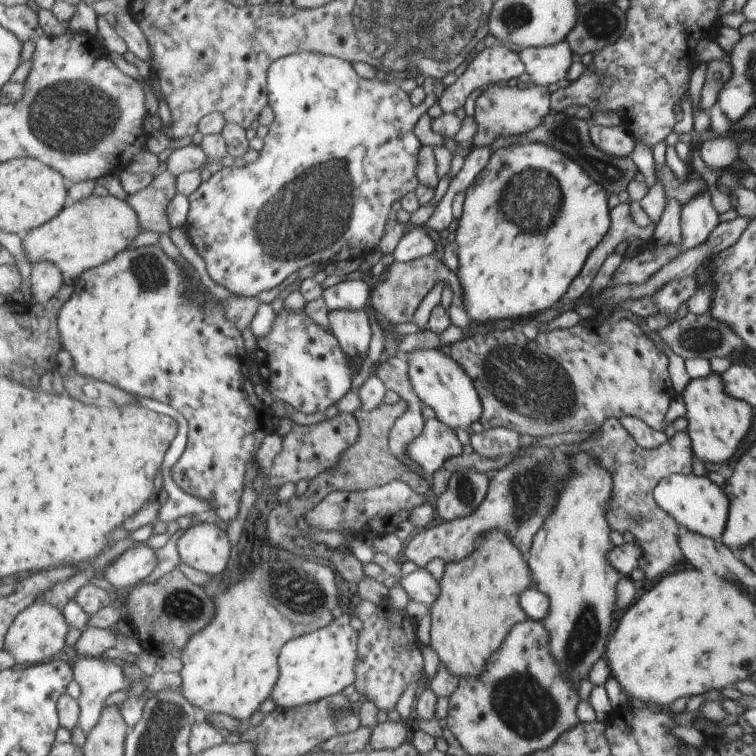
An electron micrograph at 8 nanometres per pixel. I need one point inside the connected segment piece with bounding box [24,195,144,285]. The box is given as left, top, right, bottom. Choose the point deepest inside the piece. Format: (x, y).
(88, 234)

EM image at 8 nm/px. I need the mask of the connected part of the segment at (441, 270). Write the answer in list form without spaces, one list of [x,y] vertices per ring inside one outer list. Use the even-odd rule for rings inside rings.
[[[434,251],[430,256],[423,256],[405,263],[392,263],[388,266],[387,271],[380,280],[373,281],[371,298],[368,304],[373,307],[376,312],[380,312],[384,318],[390,320],[391,324],[397,325],[403,322],[411,322],[413,314],[416,312],[420,302],[438,282],[446,281],[453,289],[455,301],[462,302],[462,287],[459,276],[446,265],[438,257],[438,253]]]

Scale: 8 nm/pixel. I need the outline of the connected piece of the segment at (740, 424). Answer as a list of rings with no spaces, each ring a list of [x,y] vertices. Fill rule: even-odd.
[[[713,372],[701,379],[690,379],[681,396],[686,406],[687,433],[696,457],[705,462],[725,462],[734,456],[752,426],[752,408],[745,400],[727,393],[723,375]]]

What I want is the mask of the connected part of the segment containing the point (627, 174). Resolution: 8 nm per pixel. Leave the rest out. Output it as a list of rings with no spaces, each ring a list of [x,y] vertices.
[[[553,112],[543,120],[542,124],[532,129],[527,137],[532,142],[541,142],[565,152],[588,173],[588,176],[606,188],[608,194],[618,194],[622,190],[627,190],[630,181],[638,178],[636,174],[639,174],[639,168],[629,156],[620,158],[602,152],[592,142],[589,126],[584,119],[570,117],[563,112]]]

